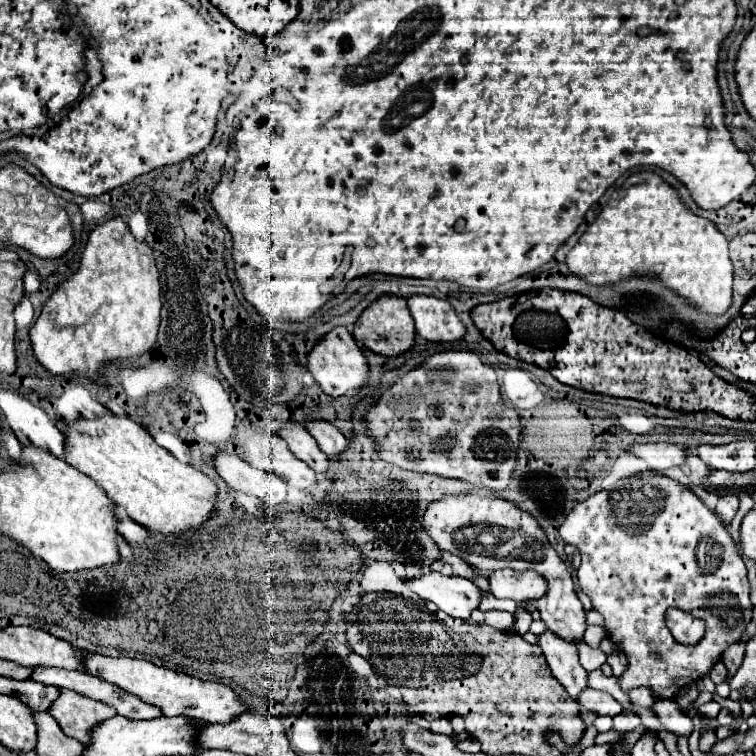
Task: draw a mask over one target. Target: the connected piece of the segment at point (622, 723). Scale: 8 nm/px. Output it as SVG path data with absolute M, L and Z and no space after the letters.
M623 711L619 713L617 717L613 717L613 727L617 731L629 731L629 729L635 729L639 725L639 715L635 715L633 711Z

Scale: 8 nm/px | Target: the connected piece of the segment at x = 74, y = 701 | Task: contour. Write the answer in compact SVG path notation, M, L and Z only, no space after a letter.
M63 689L63 695L59 695L59 699L51 705L49 713L55 717L65 735L81 741L83 745L91 741L89 733L95 725L117 715L117 711L105 703L93 701L67 689Z

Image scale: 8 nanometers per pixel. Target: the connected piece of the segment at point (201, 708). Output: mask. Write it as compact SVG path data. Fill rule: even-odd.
M87 655L87 671L91 675L99 675L101 679L125 687L133 695L141 697L143 701L157 705L165 717L193 717L205 723L229 723L239 715L247 713L247 705L233 693L231 687L213 681L201 681L197 677L175 673L167 667L157 667L149 661L139 661L132 658L103 657L103 655Z

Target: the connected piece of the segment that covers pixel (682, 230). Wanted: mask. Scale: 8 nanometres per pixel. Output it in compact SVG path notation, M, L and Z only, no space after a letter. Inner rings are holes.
M649 171L635 173L623 183L623 197L615 207L599 213L599 217L589 225L589 229L581 235L579 243L569 251L567 267L573 275L597 287L615 285L633 277L655 275L667 289L687 299L691 307L711 315L725 313L733 303L733 263L729 259L725 235L709 219L693 215L679 201L677 191L669 187L659 175Z

